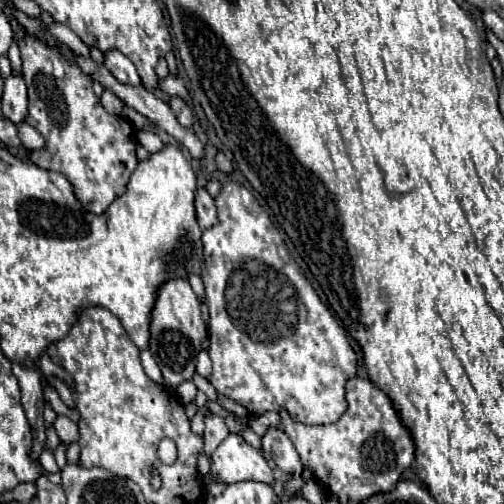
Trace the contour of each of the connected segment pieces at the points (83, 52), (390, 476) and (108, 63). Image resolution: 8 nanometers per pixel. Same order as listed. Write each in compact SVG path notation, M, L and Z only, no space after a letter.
M54 23L46 25L46 28L55 40L67 45L76 54L84 57L90 57L89 48L66 25Z
M353 377L347 381L345 393L349 409L337 423L331 425L303 425L293 421L285 411L279 413L283 419L283 430L299 451L303 465L309 465L315 479L325 487L325 491L339 497L341 503L361 501L361 497L369 497L369 493L377 493L377 489L393 489L393 481L401 477L401 473L411 465L415 457L415 443L411 431L405 427L403 419L393 407L393 401L379 387L375 387L369 379Z
M111 51L105 55L105 67L111 71L111 75L119 81L119 83L125 83L125 85L133 85L133 87L139 87L141 85L141 79L137 75L137 69L135 65L121 53L121 51Z

